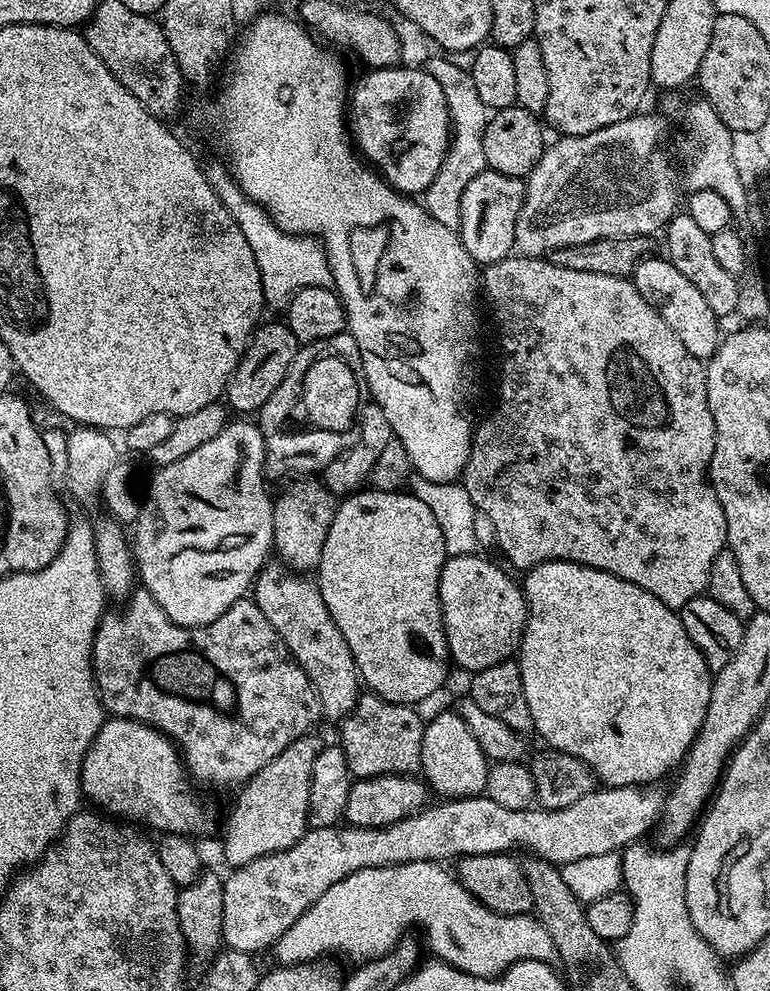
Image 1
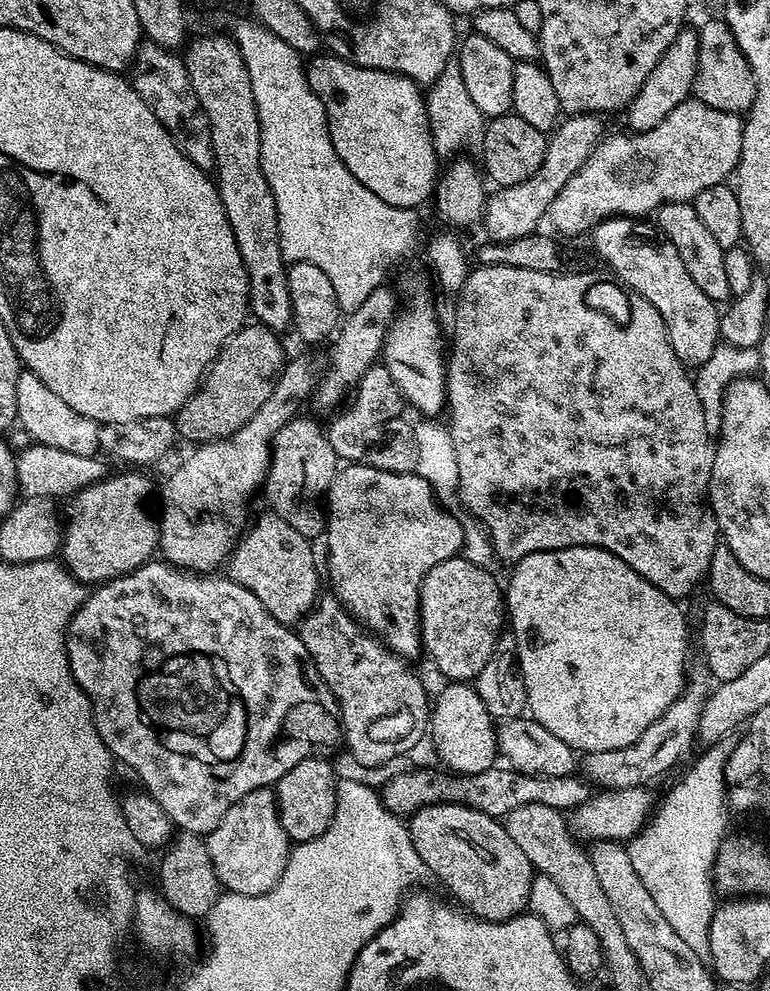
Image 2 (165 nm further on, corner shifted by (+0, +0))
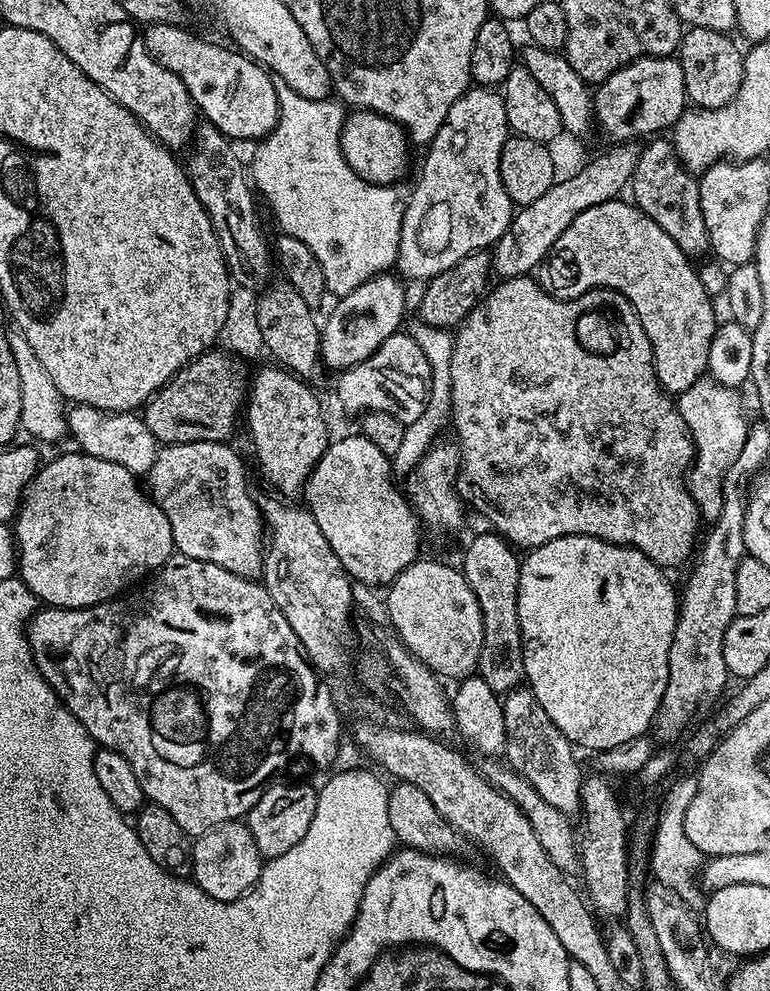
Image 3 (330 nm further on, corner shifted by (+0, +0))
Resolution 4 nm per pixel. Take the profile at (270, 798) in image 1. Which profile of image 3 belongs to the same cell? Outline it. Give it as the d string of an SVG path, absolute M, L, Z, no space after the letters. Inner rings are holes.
M240 820L222 822L192 840L190 876L200 889L210 894L210 898L230 902L245 896L258 882L261 867L262 857L258 846L247 823Z

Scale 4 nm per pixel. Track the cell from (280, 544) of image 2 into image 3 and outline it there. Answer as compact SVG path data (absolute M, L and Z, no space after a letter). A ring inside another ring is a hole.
M203 440L161 447L154 466L146 473L147 487L170 522L172 542L179 555L214 562L222 570L256 580L264 571L266 525L259 503L248 493L244 460L230 445Z

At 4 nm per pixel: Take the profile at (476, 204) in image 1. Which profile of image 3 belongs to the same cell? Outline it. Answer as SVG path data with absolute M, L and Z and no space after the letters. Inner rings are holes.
M675 55L670 56L643 56L619 68L610 78L606 78L595 89L592 98L592 110L595 123L602 131L608 132L609 141L636 142L643 138L660 134L663 130L671 129L678 118L686 111L686 82L682 78L682 66Z

